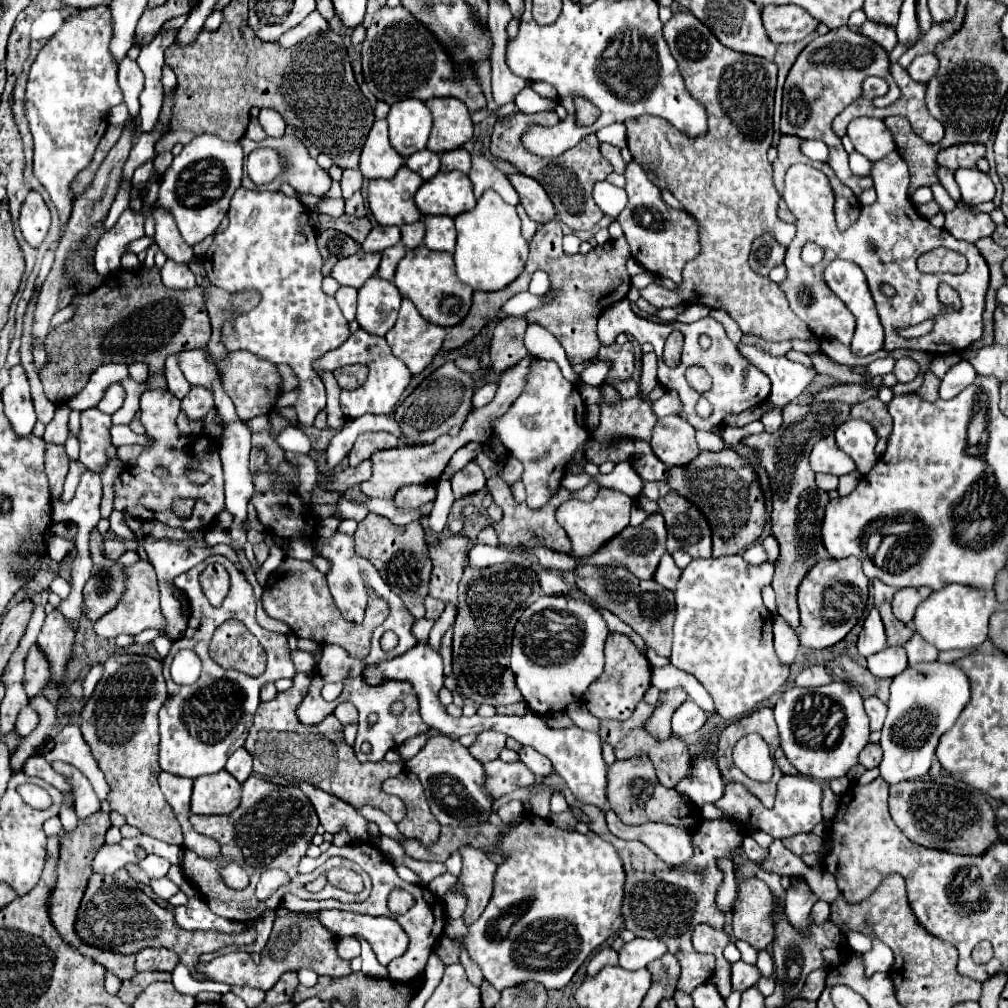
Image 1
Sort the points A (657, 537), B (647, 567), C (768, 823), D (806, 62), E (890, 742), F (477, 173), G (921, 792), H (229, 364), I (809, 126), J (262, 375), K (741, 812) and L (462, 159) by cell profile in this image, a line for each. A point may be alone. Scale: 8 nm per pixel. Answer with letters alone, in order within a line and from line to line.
A B
C K
D I
E
F
G
H J
L

